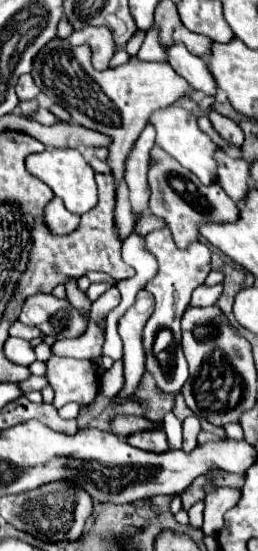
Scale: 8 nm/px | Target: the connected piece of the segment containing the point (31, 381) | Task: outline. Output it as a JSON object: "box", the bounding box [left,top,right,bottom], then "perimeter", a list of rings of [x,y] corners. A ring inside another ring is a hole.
{"box":[17,375,47,393],"perimeter":[[[31,375],[29,379],[25,379],[25,381],[17,383],[17,385],[19,385],[19,389],[21,389],[23,393],[29,393],[29,391],[41,391],[41,389],[47,385],[47,379],[45,379],[45,377],[35,377],[35,375]]]}

